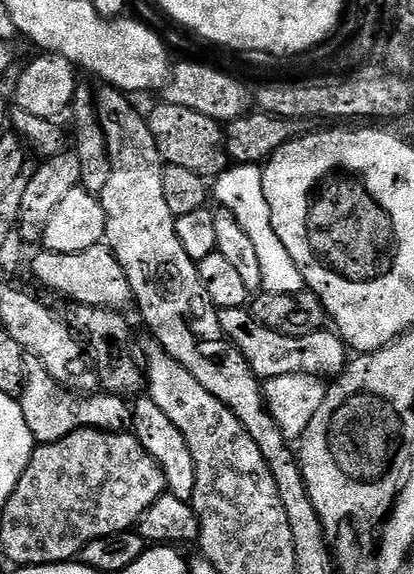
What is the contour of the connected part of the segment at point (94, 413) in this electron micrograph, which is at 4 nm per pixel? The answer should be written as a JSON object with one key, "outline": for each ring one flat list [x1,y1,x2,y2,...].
{"outline":[[32,355,27,358,27,373,18,400,33,442,42,445,54,443,79,429,104,429,107,433,127,433,132,429,133,406,125,398,103,391,97,391,93,397,83,397,80,393,71,393,68,388,67,384,50,375,39,357]]}

